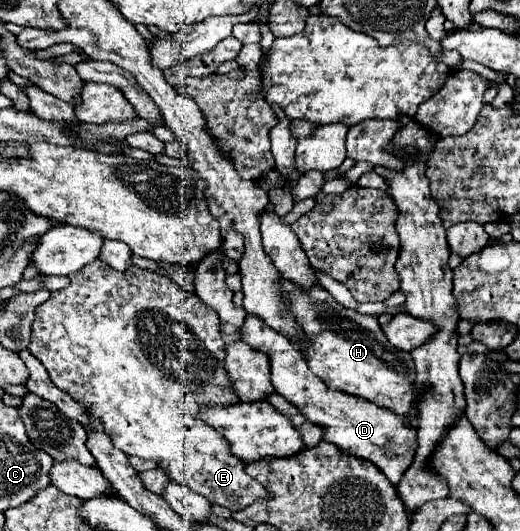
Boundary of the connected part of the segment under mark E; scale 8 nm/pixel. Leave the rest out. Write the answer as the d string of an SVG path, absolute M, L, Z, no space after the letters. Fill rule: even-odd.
M98 259L98 261L90 263L90 265L86 265L86 269L80 269L78 273L70 275L70 285L66 289L52 291L50 299L36 309L36 319L32 323L32 341L30 341L28 349L46 367L52 383L58 389L62 389L68 395L72 395L78 403L82 401L82 405L86 405L94 417L100 417L104 421L104 429L112 437L112 443L118 445L118 449L122 449L124 453L156 461L158 467L164 469L164 473L168 473L174 481L178 481L178 483L186 485L188 489L200 493L212 505L220 505L220 507L226 507L230 511L242 511L242 509L246 509L248 505L252 505L258 499L270 499L270 493L256 479L252 479L244 471L244 461L240 461L238 457L234 457L230 453L230 447L226 445L224 439L220 439L220 433L216 429L212 429L210 425L206 425L198 417L202 407L234 405L234 401L240 401L238 395L234 393L232 385L230 385L230 379L226 377L226 369L224 369L226 345L224 345L224 341L220 337L218 313L214 313L214 309L210 309L206 303L202 303L198 299L198 295L184 293L174 281L170 281L168 277L162 277L158 273L136 269L136 267L130 267L126 273L118 273L118 271L110 269L104 261Z

